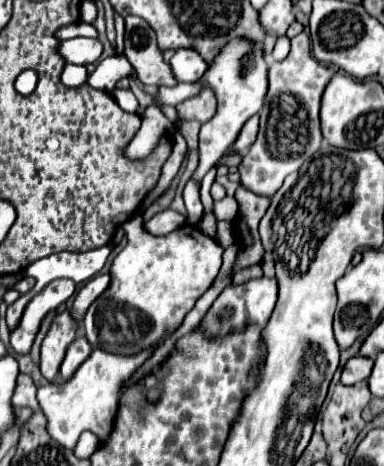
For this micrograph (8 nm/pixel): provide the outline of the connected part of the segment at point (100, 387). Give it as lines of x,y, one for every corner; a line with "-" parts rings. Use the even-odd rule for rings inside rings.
93,350
89,358
75,370
75,374
65,380
63,388
39,388
37,400
39,406
47,418
47,432
57,440
57,444
71,444
71,448
77,444
79,436
89,430
93,432
101,444
109,438
109,432
113,430
113,420
119,408
119,392
107,392
107,388
121,388
123,380
127,380
149,356
151,350
145,350
137,356
115,356
105,354
103,350

